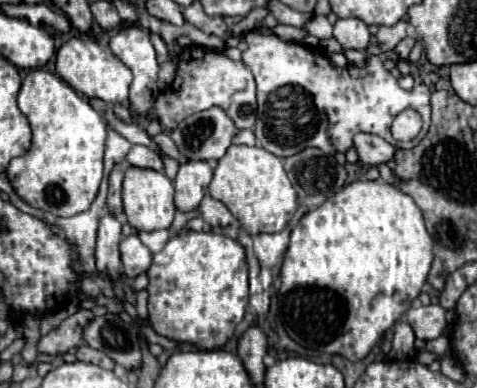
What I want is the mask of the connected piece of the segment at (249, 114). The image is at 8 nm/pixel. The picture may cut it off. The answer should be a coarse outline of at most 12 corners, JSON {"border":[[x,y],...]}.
{"border":[[189,46],[155,100],[163,128],[219,106],[255,126],[255,80],[243,62]]}

